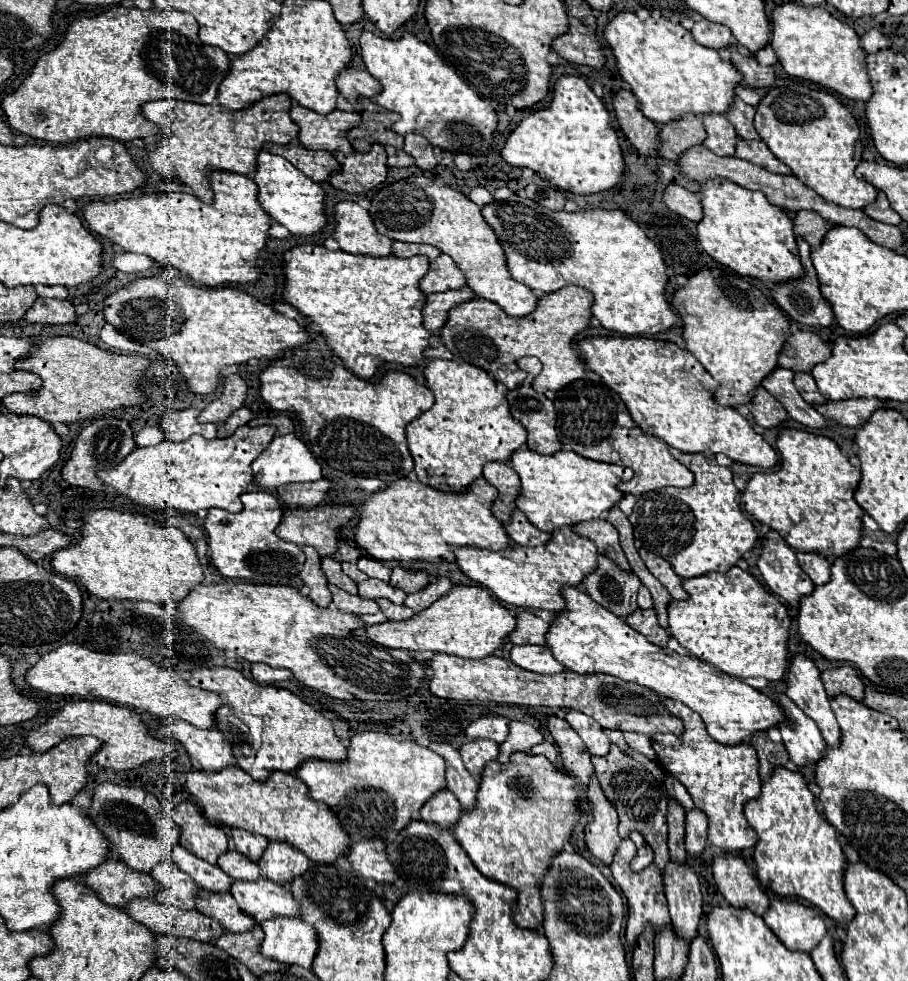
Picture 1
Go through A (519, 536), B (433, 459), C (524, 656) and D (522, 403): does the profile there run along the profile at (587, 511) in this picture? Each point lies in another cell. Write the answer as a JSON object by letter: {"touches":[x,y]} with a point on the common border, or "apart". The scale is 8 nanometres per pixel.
{"A":{"touches":[531,521]},"B":{"touches":[515,451]},"C":"apart","D":{"touches":[542,453]}}

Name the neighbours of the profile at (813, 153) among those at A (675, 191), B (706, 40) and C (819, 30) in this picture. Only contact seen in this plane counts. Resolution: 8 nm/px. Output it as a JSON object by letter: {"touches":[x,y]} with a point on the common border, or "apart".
{"A":"apart","B":"apart","C":{"touches":[828,90]}}

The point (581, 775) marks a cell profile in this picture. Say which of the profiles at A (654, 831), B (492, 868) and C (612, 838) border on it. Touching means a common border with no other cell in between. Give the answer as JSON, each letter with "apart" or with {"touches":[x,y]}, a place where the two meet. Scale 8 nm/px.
{"A":{"touches":[593,765]},"B":{"touches":[573,777]},"C":{"touches":[588,781]}}

